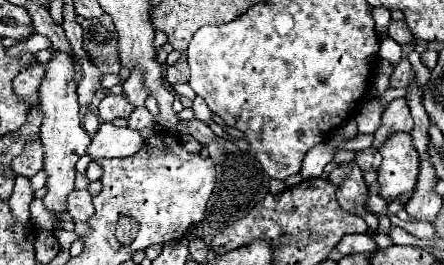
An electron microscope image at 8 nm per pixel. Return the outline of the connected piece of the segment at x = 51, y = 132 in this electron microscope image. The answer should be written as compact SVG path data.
M49 47L53 53L51 59L47 61L47 71L43 77L43 83L39 87L39 109L43 111L43 123L41 123L41 141L45 149L45 167L43 171L47 173L47 195L43 197L47 209L51 209L55 215L59 211L65 211L65 201L67 195L73 191L73 181L75 181L75 163L79 161L81 155L85 155L91 137L87 131L81 127L79 119L79 105L77 105L77 83L75 83L75 67L73 67L73 57L65 51L57 51Z

